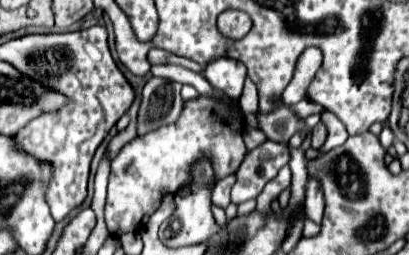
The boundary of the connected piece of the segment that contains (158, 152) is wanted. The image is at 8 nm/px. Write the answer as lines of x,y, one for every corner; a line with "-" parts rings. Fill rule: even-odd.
203,95
183,103
183,111
173,125
159,127
145,135
137,135
125,147
121,147
111,163
111,177
107,189
105,223
109,233
119,237
123,233
139,231
139,227
143,227
149,217
159,209
161,193
165,189
177,193
179,185
187,181
187,161
191,161
191,157
199,157
199,153
211,153
211,157
215,157
215,169
219,169
219,179
235,173
239,161
243,161
247,153
243,143
241,115
229,111
227,105

